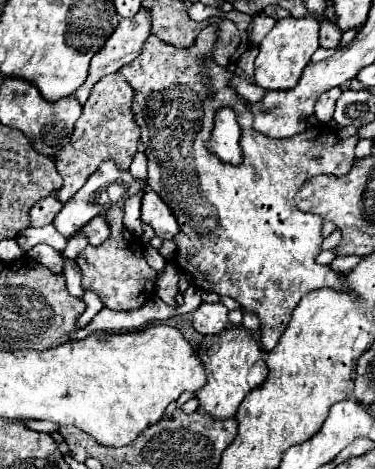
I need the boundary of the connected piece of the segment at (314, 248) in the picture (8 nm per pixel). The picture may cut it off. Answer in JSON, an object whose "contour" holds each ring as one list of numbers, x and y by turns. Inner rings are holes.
{"contour":[[212,23,208,25,206,29,200,31,200,35,196,37,194,45,190,47,182,47,182,49,176,49,174,45,170,43,164,43,160,41,156,35,150,35,144,43,144,49,142,53,138,55,138,59,134,59,132,63,128,63,126,67,120,69,120,73,126,77,126,81,130,83,130,87,134,89,134,101,132,101,132,113,134,113,134,121,136,125,140,127,142,131,142,137,140,141,146,145,146,157,148,157,148,185,150,189,154,189,162,201,174,211,176,219,178,219,178,225,180,225,180,233,178,237,174,239,178,249,176,249,176,263,180,265,182,271,186,271,188,275,192,275,192,283,202,289,202,291,214,291,218,295,228,295,232,299,236,299,244,311,248,313,254,313,258,319,262,321,260,323,260,343,262,343,262,349,264,351,272,351,276,347,276,343,280,341,288,321,292,319,292,311,296,309,296,303,310,291,316,291,316,289,322,289,322,287,332,287,336,291,342,291,346,289,346,273,340,273,340,271,334,271,330,265,320,265,316,263,316,257,318,253,322,251,322,217,316,215,316,213,304,213,300,211,296,205,294,205,294,195,304,187,304,183,312,177,318,177,322,173,332,173,336,177,342,177,346,175,350,169,352,169,352,163,354,163,354,147,356,147,356,137,348,137,348,139,338,139,336,131,332,127,324,127,324,135,322,135,322,129,306,129,304,133,300,135,294,135,294,137,288,137,288,139,272,139,272,137,266,137,264,133,260,131,254,131,252,129,252,115,250,115,250,109,248,109,248,103,242,95,238,95,238,91,230,85,230,79,236,77,236,73,232,73,228,67,222,67,222,65,216,65,216,61,212,59,212,53,214,53,214,47,216,47,216,41,218,41,218,25],[222,107,230,107,238,113,238,123,242,127,242,137,240,137,240,147,242,147,242,163,240,165,230,165,230,163,224,163,220,161,212,151,206,149,206,137,212,137,212,127,214,127,214,113],[254,173,260,173,260,181,254,181]]}

